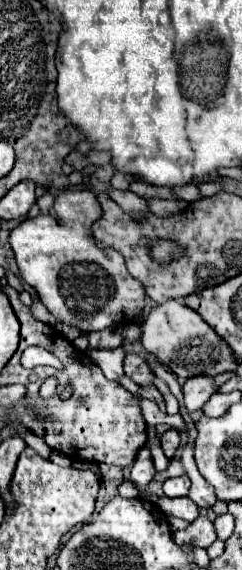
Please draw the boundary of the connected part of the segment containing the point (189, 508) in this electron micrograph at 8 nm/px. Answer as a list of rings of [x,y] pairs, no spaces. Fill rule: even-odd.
[[[146,489],[146,495],[150,497],[150,501],[152,501],[154,505],[158,505],[158,507],[160,507],[166,515],[170,515],[170,517],[180,517],[180,519],[192,523],[192,521],[200,515],[198,505],[196,505],[192,499],[188,499],[188,497],[168,499],[168,497],[158,497],[156,493],[152,493],[152,491],[148,491],[148,489]]]

